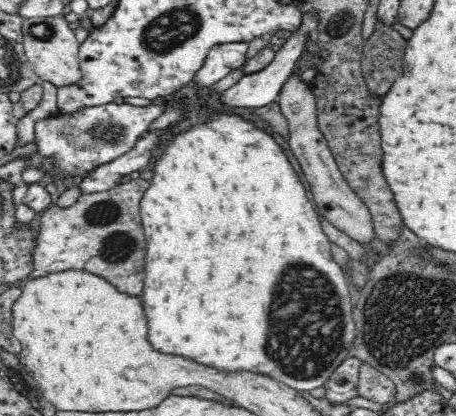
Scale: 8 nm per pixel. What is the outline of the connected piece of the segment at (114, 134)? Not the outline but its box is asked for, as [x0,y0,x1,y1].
[34,102,161,176]

